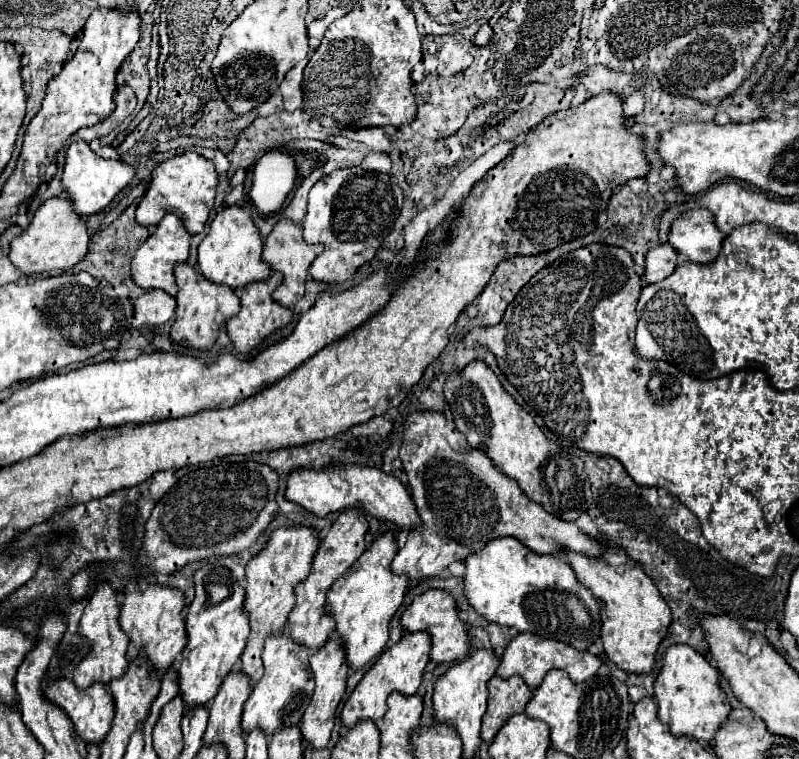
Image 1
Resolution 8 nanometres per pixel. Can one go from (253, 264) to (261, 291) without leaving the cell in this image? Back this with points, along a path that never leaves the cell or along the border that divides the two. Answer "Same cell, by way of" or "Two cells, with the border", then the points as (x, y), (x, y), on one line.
Two cells, with the border (238, 290), (240, 288), (245, 288), (245, 285), (253, 284), (254, 282), (264, 281), (265, 279), (268, 279), (272, 275), (272, 270)

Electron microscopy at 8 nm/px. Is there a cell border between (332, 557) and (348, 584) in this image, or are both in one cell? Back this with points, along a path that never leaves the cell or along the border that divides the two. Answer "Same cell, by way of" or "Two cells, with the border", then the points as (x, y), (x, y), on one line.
Two cells, with the border (333, 637), (334, 621), (324, 608), (326, 594), (339, 580), (339, 577), (344, 575), (366, 550)

